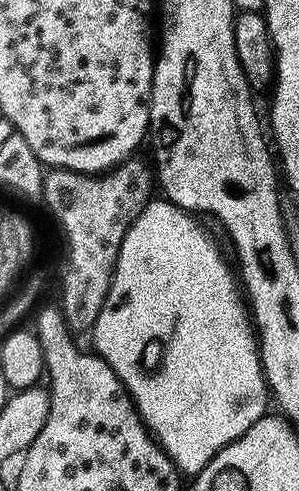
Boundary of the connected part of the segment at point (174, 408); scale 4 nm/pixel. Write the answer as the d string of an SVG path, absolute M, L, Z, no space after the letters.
M152 199L148 201L141 215L137 215L137 219L129 227L123 242L119 244L119 254L111 276L107 298L89 333L89 337L95 340L94 352L103 357L105 363L109 363L109 367L117 375L117 379L121 379L143 424L151 432L151 436L158 441L163 451L169 455L175 468L183 475L187 473L194 475L201 472L226 445L233 443L241 435L245 435L245 431L249 431L249 427L253 427L253 423L257 423L257 419L261 419L268 412L267 401L269 405L267 380L263 377L263 365L259 362L257 333L253 328L248 310L245 308L236 274L232 266L231 269L227 266L227 261L223 258L222 251L215 246L214 239L194 220L198 221L188 210L178 209L169 200Z

